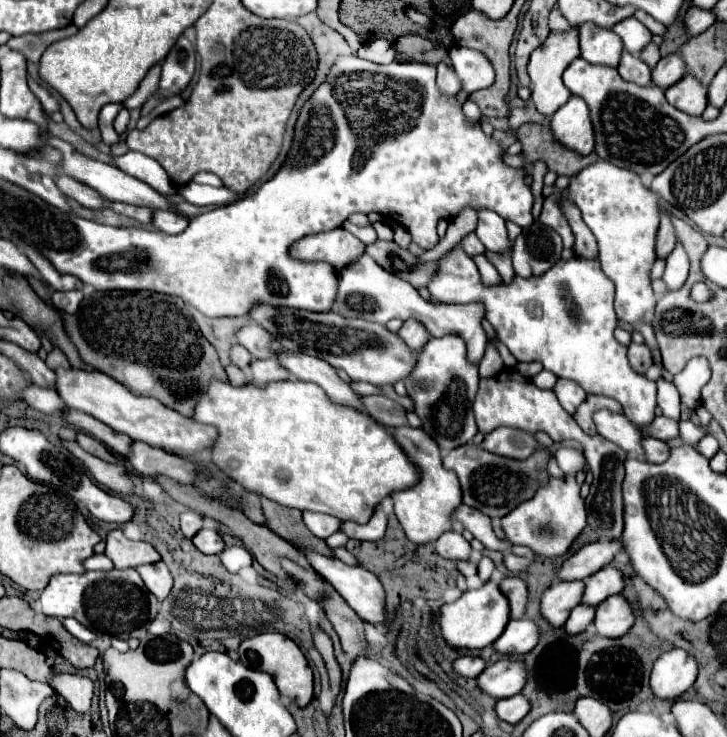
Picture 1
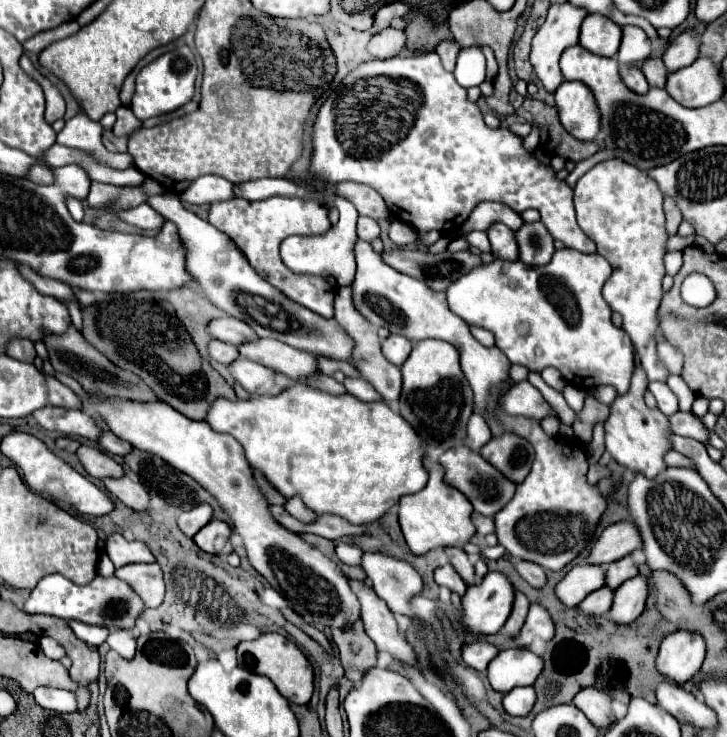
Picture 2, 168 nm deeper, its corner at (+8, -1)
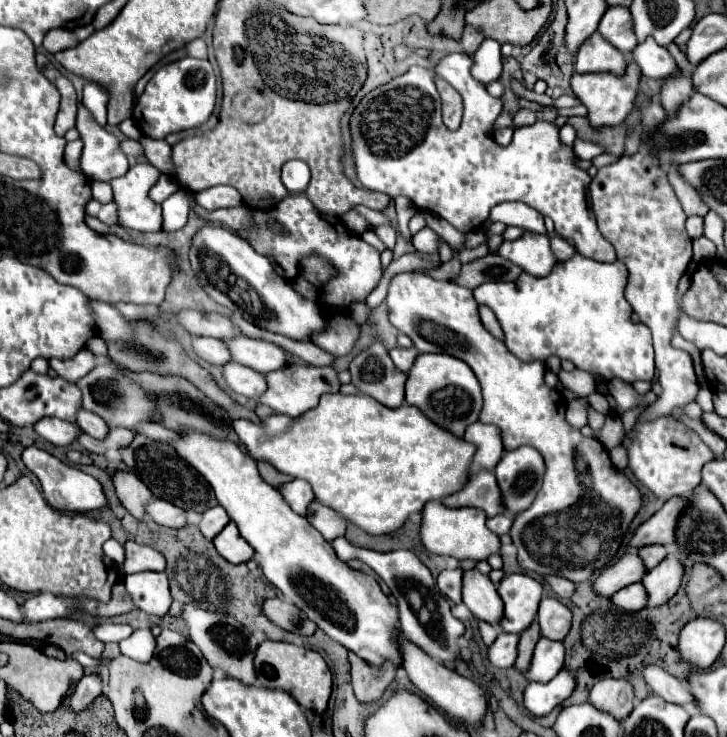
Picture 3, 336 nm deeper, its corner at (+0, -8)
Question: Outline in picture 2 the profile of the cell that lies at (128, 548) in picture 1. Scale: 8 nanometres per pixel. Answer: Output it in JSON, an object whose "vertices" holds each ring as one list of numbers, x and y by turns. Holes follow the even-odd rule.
{"vertices":[[111,534,105,542,105,550,113,560,115,568,133,562,155,562,155,556,151,554,151,550,147,550,143,542,127,542,121,534]]}

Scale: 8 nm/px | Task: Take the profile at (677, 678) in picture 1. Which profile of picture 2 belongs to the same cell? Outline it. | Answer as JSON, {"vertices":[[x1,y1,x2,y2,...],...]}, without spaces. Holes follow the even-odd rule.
{"vertices":[[675,630,667,634,659,648,657,666,673,682,687,682,699,672,705,658,705,640,701,634,691,630]]}

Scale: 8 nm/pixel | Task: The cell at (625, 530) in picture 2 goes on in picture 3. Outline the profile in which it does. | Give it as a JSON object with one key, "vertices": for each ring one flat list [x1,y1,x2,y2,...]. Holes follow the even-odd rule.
{"vertices":[[685,497,669,499,655,515,651,515,651,519,647,519,635,529,635,535,627,545,635,549,641,549,643,545,675,547,675,523,685,505,687,505]]}

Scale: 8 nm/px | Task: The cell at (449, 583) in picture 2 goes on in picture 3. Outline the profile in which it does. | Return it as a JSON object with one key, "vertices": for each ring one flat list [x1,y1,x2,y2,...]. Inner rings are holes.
{"vertices":[[453,569,453,571,443,571,437,577,437,587,439,591,451,599,453,603,461,603,461,587,463,587,463,571]]}

